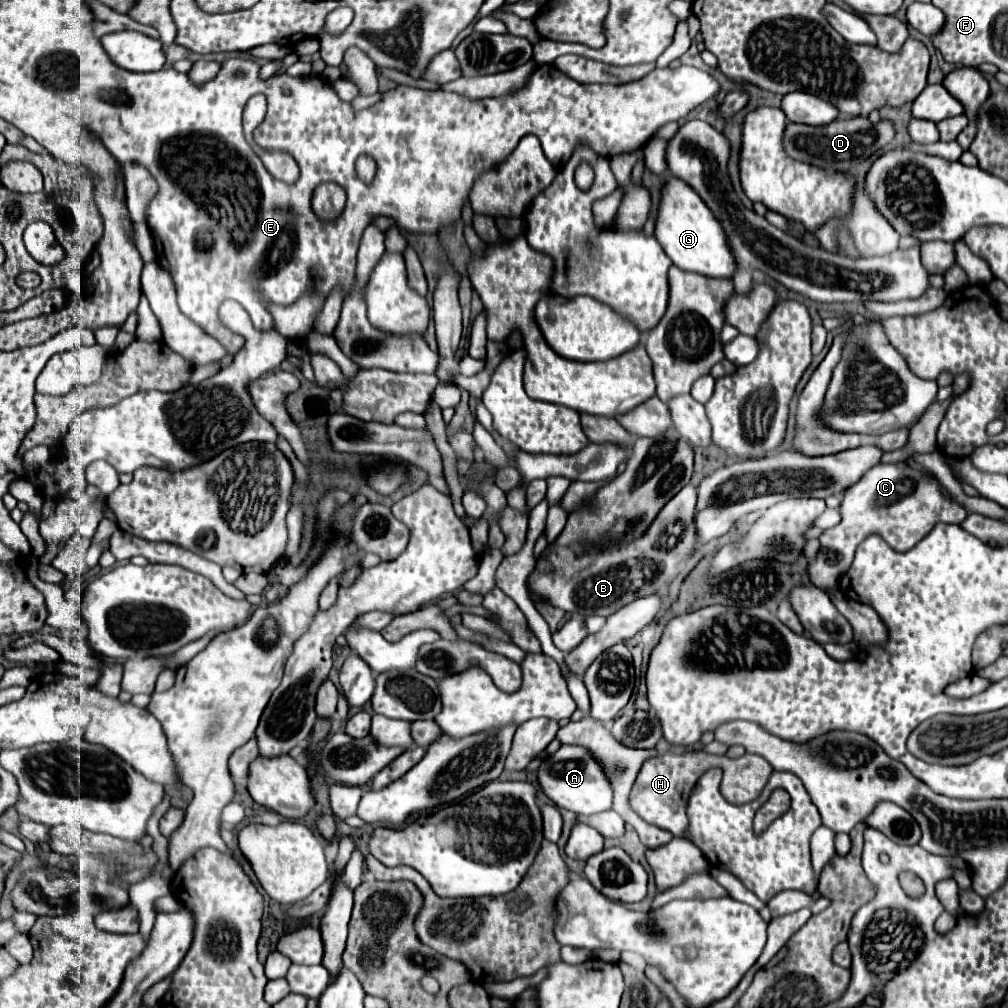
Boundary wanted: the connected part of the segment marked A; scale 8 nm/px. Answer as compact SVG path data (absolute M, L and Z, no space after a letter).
M563 745L557 753L543 759L543 763L537 769L537 781L543 789L543 793L559 807L569 809L579 815L593 815L599 811L611 809L613 791L607 783L607 777L603 775L603 769L599 763L591 759L591 753L583 747L575 745Z

